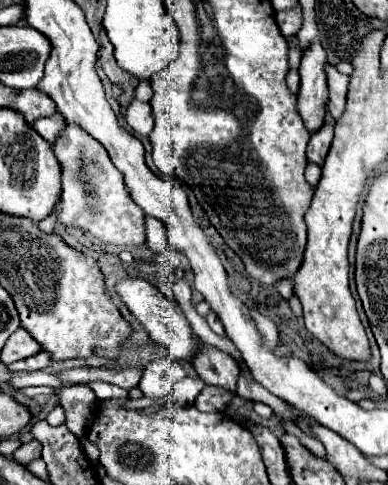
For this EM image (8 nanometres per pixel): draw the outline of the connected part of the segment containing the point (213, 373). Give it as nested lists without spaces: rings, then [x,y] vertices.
[[[204,343],[200,347],[200,353],[196,355],[196,359],[192,361],[192,365],[194,365],[198,377],[206,385],[216,385],[230,393],[236,393],[240,367],[230,355],[224,355],[220,349]]]

